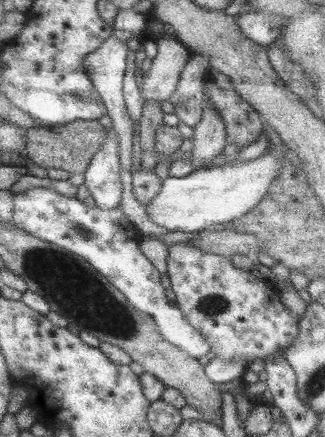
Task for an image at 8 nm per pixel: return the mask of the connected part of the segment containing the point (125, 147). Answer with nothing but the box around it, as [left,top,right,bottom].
[82,35,132,170]

